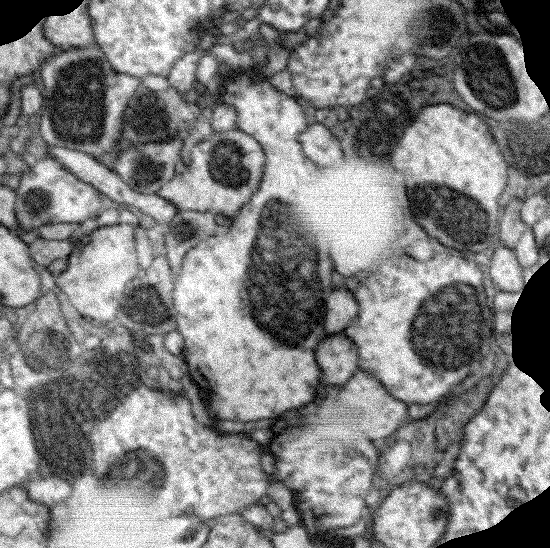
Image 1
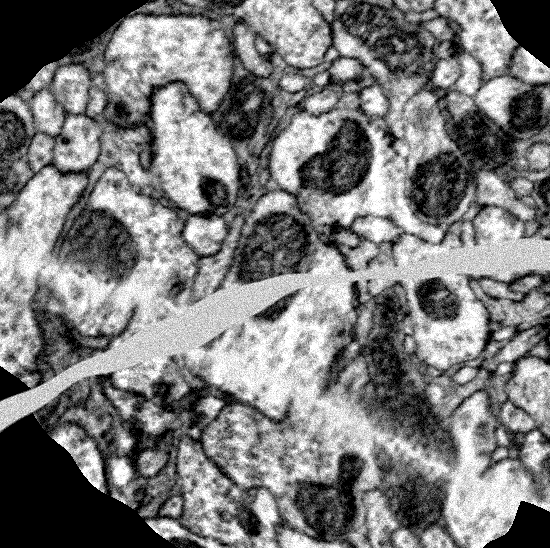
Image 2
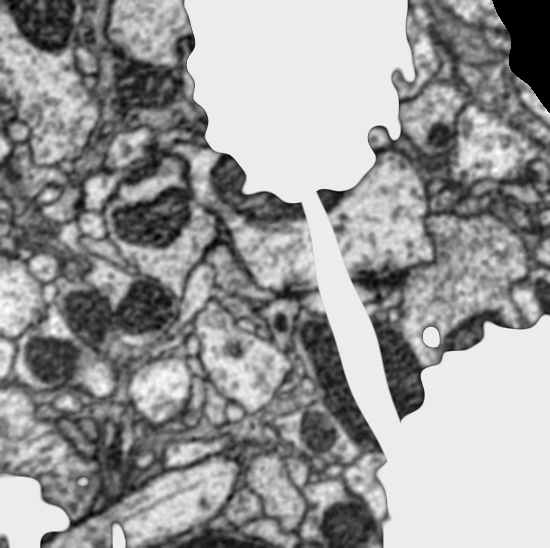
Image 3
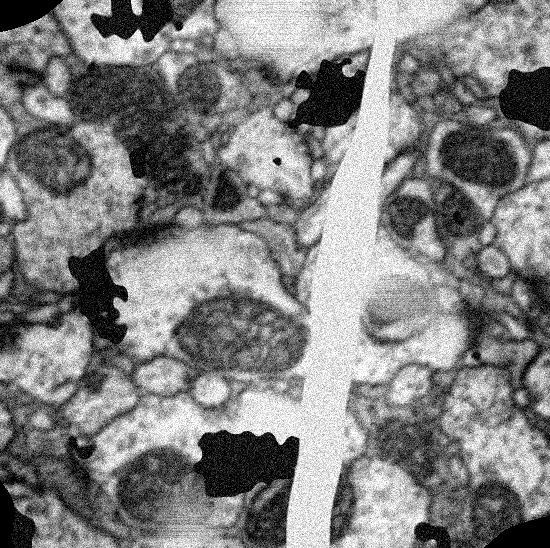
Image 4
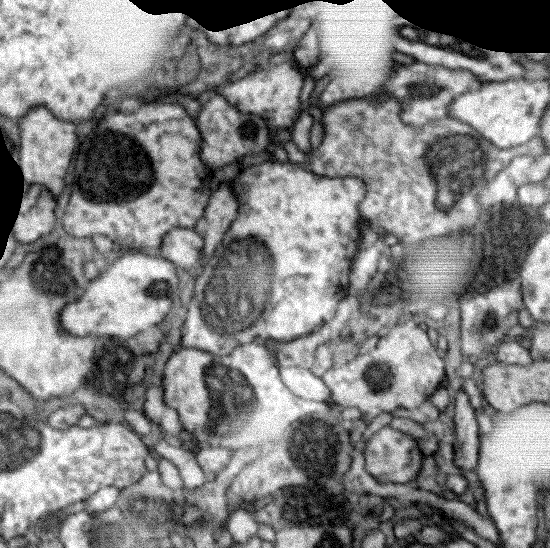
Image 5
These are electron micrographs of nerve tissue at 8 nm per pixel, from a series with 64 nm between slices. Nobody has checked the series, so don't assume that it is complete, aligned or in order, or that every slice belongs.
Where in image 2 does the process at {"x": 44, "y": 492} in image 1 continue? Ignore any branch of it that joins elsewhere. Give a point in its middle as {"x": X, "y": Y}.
{"x": 404, "y": 539}

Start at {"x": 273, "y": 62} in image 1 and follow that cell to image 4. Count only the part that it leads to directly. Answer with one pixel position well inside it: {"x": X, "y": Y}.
{"x": 516, "y": 356}

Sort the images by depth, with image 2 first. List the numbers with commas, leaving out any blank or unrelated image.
2, 5, 3, 4, 1

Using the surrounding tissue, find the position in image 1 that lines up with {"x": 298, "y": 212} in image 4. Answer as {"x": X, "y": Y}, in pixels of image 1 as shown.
{"x": 156, "y": 227}

